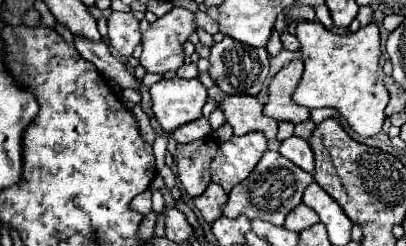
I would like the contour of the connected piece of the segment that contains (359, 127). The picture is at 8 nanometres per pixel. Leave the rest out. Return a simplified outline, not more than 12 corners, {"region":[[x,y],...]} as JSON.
{"region":[[300,21],[294,103],[378,135],[388,91],[378,25]]}

